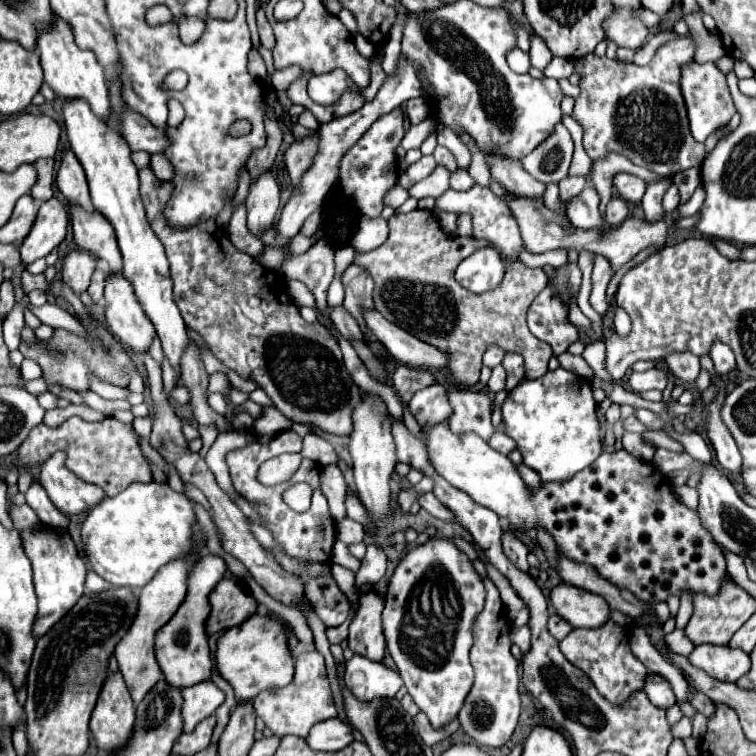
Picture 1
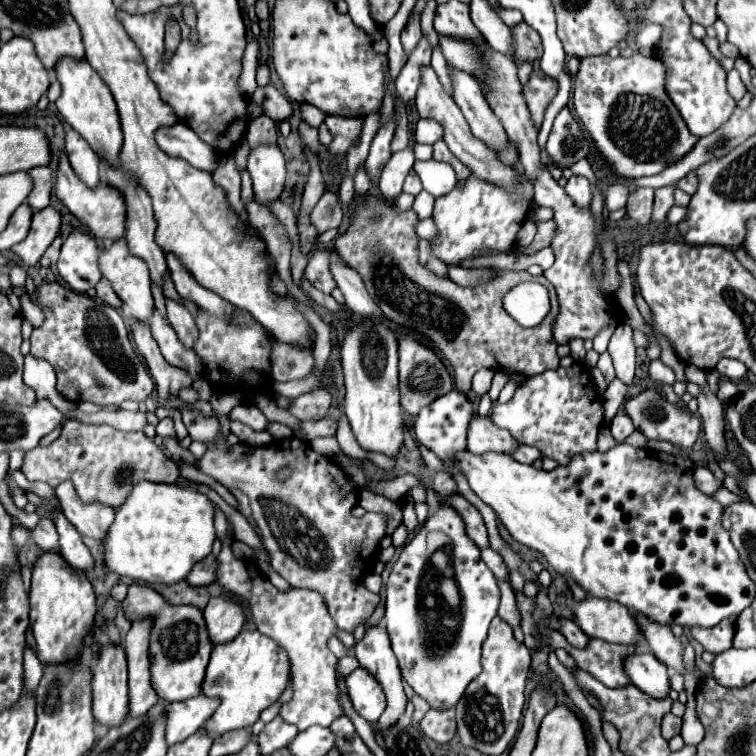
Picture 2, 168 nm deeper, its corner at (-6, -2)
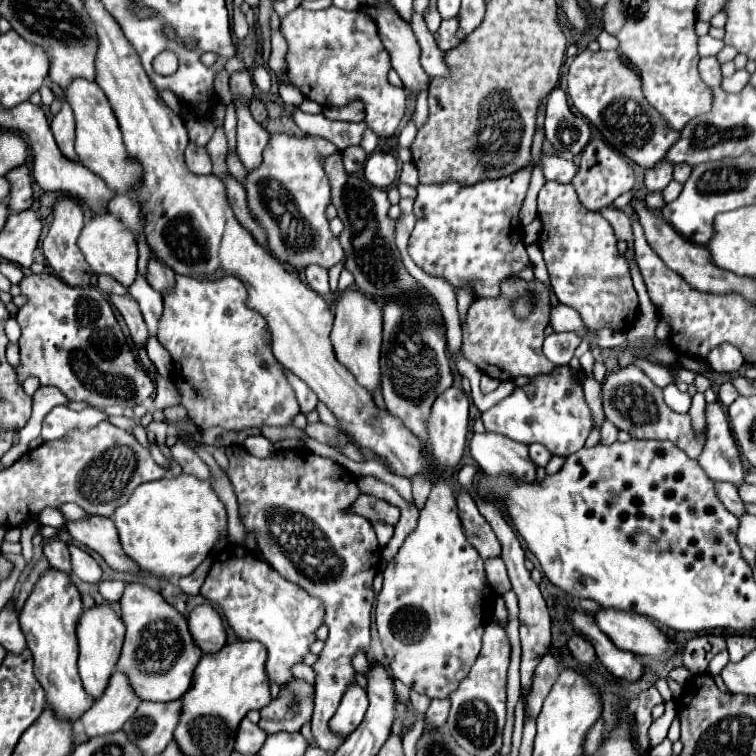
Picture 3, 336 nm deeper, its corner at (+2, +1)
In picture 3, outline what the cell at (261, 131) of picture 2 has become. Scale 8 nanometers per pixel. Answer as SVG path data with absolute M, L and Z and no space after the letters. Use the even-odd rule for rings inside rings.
M252 98L252 102L250 102L250 110L252 110L252 116L254 116L254 120L256 122L264 122L266 118L268 118L268 112L266 112L266 104L260 100L260 98Z

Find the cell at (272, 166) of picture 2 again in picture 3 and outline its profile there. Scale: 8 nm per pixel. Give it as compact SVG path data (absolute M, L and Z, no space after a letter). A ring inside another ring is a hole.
M234 96L232 104L236 106L236 118L238 118L238 130L236 130L238 156L244 168L254 170L262 162L262 150L268 144L268 132L252 118L246 102Z

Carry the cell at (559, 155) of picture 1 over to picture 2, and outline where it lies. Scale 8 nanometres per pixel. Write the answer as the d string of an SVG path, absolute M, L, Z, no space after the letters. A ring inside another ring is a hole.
M564 107L556 115L554 127L546 141L546 153L550 157L550 163L558 169L568 169L580 157L586 157L588 149L590 149L590 141L586 139L584 131L572 117L570 109Z

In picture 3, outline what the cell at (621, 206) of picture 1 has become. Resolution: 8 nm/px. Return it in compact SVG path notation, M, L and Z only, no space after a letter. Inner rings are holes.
M592 138L588 142L588 146L584 148L584 152L580 154L580 166L578 166L578 172L576 176L572 178L572 186L574 190L578 192L578 198L580 202L592 210L592 212L598 212L600 208L604 206L610 206L620 194L632 190L634 186L634 170L630 166L632 162L616 152L616 148L612 148L606 140L602 138Z

